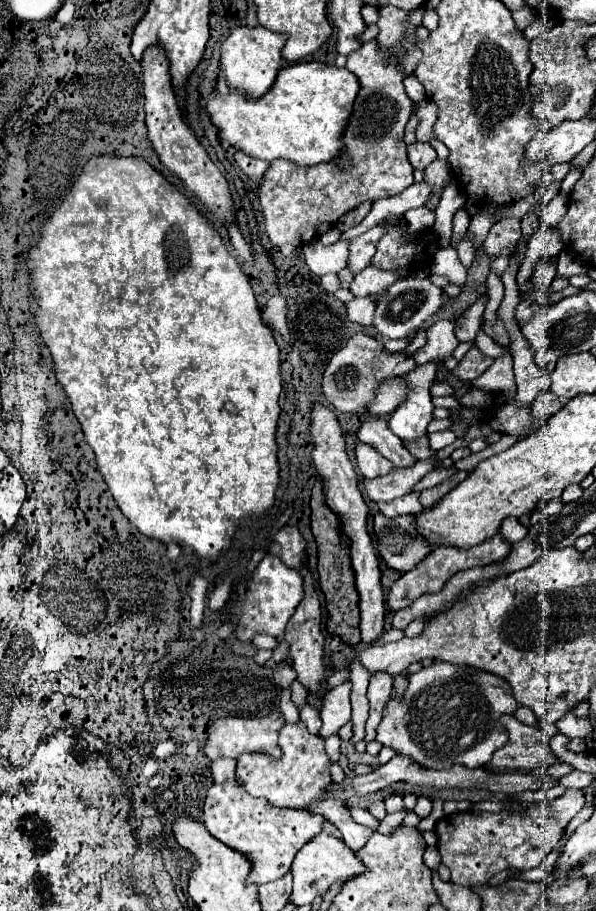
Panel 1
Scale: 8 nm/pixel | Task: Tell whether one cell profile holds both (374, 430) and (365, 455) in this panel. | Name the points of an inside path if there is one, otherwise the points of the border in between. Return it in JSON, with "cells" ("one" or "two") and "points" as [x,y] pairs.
{"cells":"two","points":[[359,441],[373,446],[384,458],[394,463],[398,468]]}

